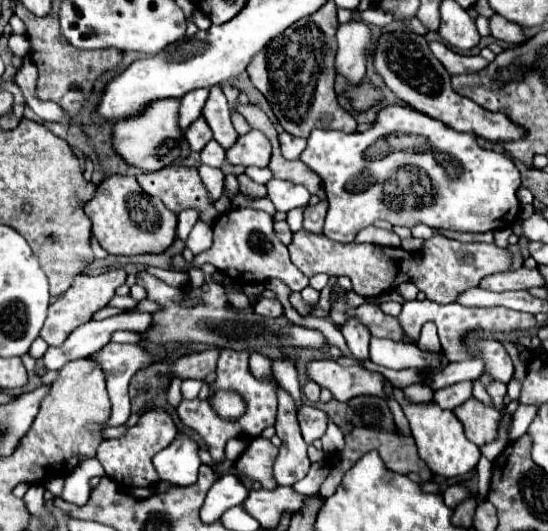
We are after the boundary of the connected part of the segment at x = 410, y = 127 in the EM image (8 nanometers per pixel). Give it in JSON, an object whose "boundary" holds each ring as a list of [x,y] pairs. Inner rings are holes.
{"boundary":[[[403,105],[383,107],[365,133],[347,135],[315,129],[307,139],[301,161],[323,179],[329,199],[323,235],[343,245],[377,219],[409,229],[415,221],[421,221],[429,227],[459,233],[487,233],[513,227],[521,213],[515,195],[521,187],[521,175],[509,157],[481,149],[473,133],[457,133],[445,123]],[[389,135],[415,135],[429,147],[393,151],[373,159],[365,155],[371,145]]]}

